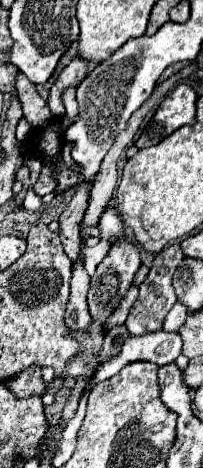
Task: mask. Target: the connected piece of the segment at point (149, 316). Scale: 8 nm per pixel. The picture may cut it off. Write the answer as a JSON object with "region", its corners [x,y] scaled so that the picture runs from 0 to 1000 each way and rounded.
{"region":[[[877,519],[828,524],[788,545],[768,545],[729,592],[690,609],[690,635],[650,652],[631,682],[621,682],[621,699],[631,699],[650,718],[690,718],[709,712],[798,703],[828,665],[867,647],[867,626],[857,626],[857,613],[847,613],[847,583],[877,571],[877,562],[897,558],[897,549],[906,549],[906,541],[897,541],[897,528]]]}

